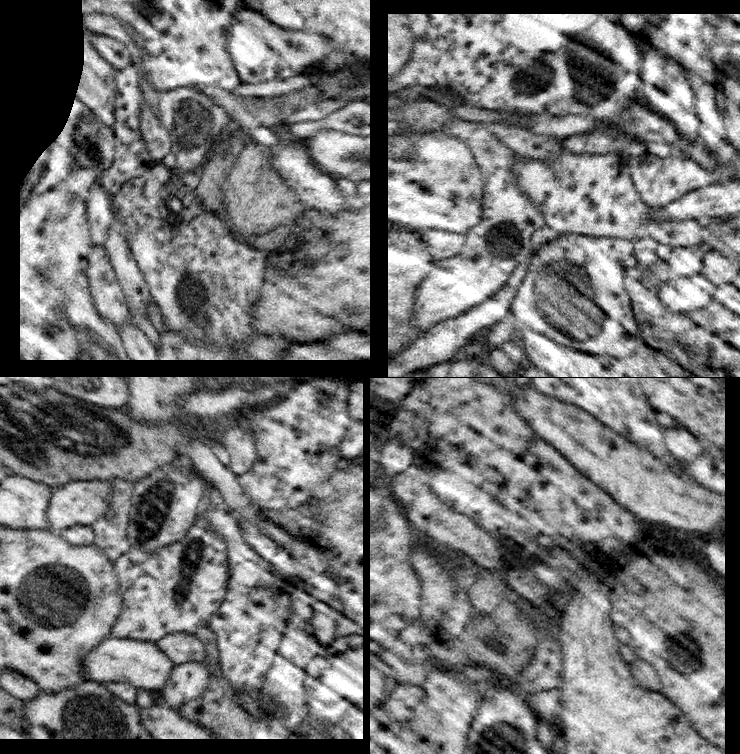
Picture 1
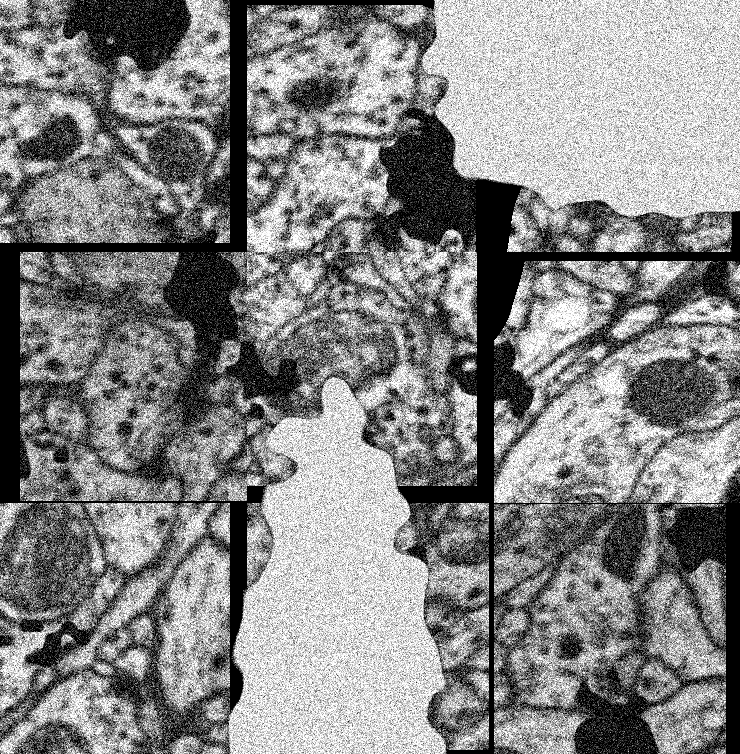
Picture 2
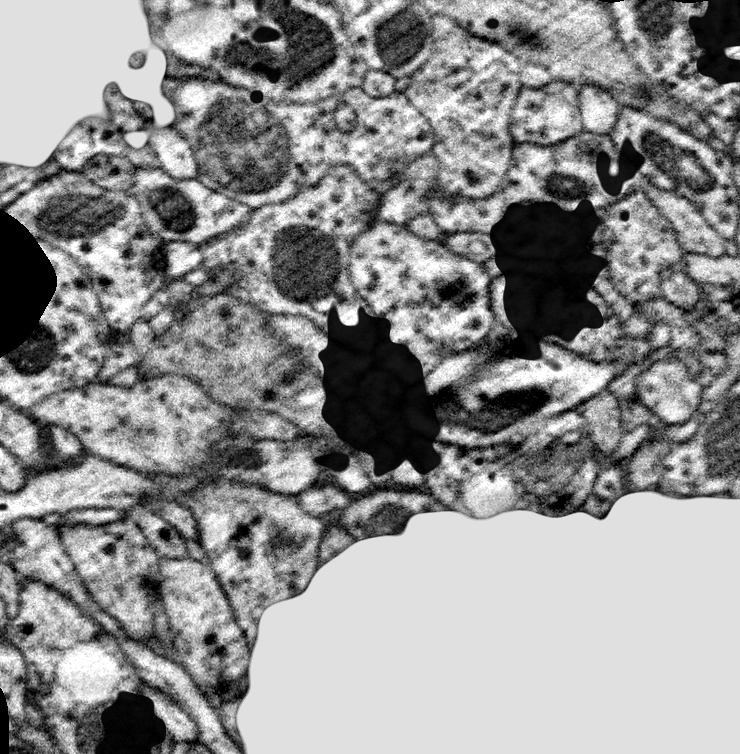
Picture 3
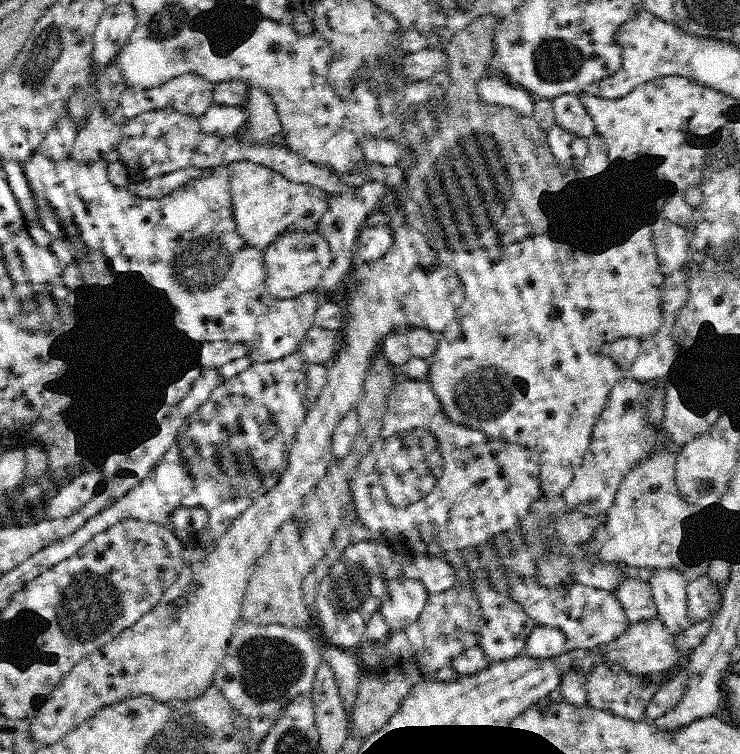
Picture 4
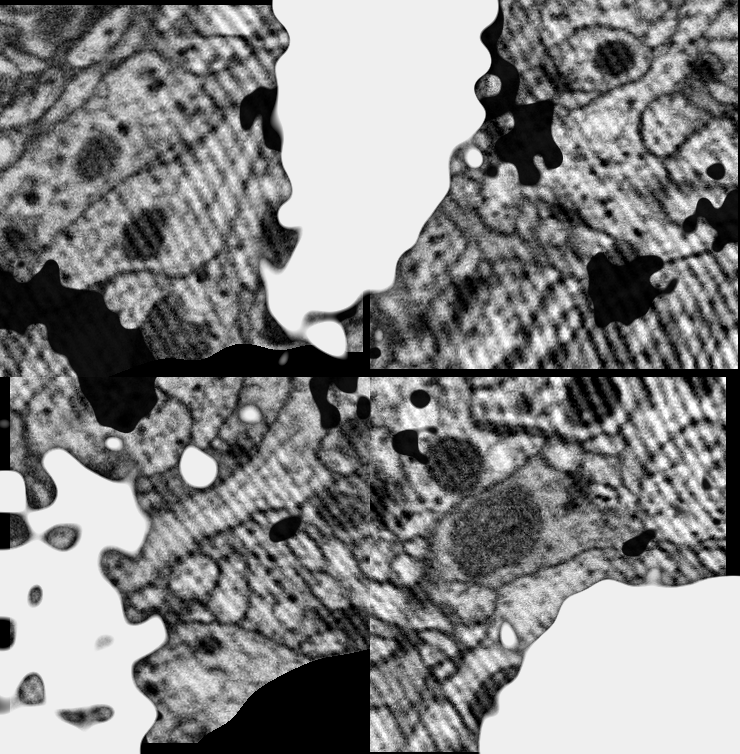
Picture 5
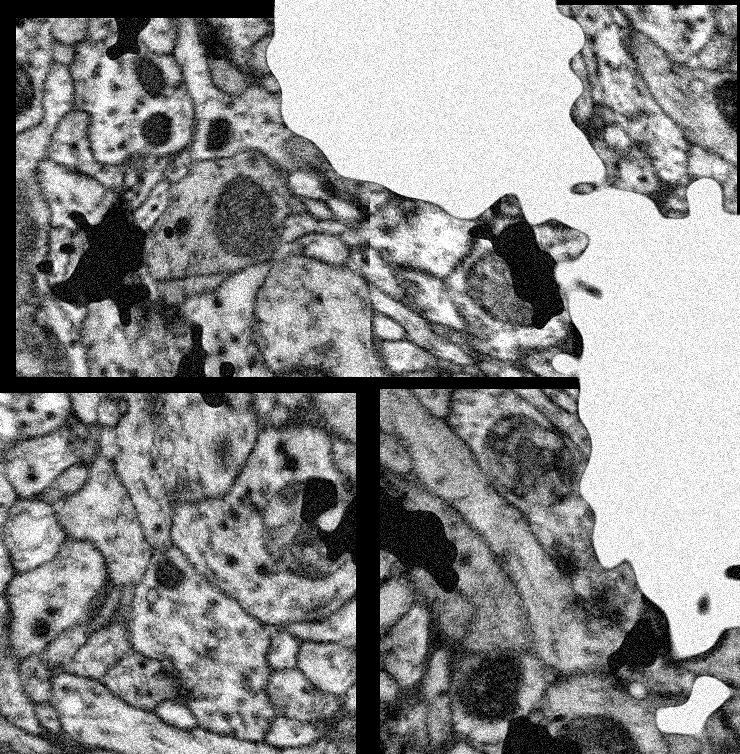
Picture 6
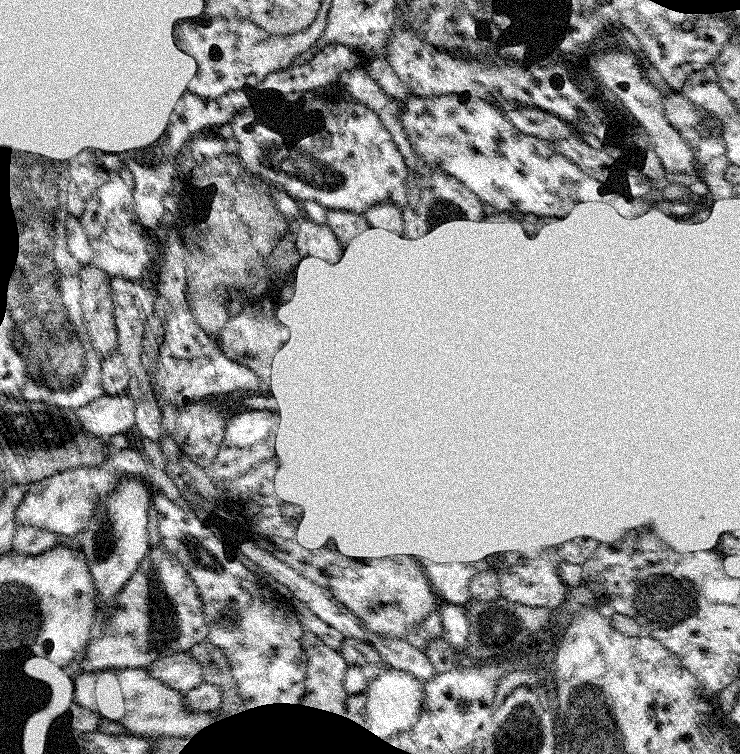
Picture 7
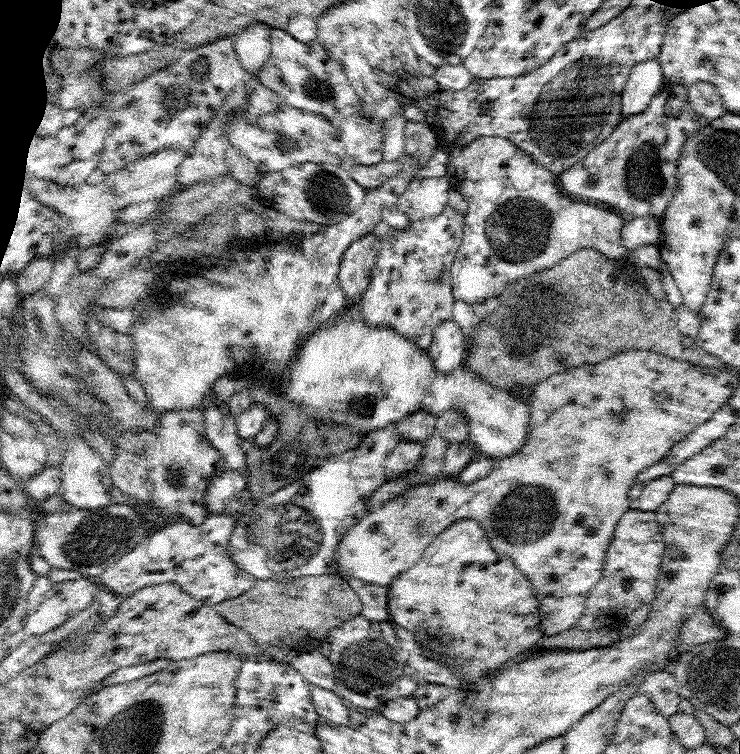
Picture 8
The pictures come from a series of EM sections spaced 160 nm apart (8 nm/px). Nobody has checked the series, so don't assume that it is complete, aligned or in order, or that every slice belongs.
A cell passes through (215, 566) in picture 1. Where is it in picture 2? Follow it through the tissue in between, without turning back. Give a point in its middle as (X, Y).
(670, 625)

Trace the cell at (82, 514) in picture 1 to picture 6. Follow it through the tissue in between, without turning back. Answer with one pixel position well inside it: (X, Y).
(104, 511)

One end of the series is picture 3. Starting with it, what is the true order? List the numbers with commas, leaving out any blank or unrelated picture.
3, 8, 5, 4, 6, 2, 7, 1

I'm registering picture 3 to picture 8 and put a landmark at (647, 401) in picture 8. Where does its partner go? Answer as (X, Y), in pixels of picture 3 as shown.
(164, 431)

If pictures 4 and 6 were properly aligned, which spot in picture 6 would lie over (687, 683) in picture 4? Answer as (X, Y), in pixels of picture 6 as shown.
(37, 750)

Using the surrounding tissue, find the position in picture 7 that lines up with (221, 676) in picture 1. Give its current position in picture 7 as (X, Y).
(237, 705)

